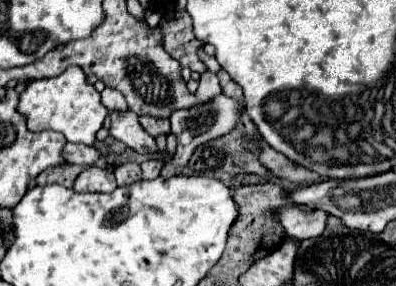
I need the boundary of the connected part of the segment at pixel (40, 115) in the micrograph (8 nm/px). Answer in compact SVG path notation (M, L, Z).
M77 66L67 68L57 78L43 78L29 82L29 86L19 96L17 112L25 118L27 128L31 132L55 130L61 132L67 142L81 142L87 146L95 142L95 134L99 132L107 116L107 108L101 104L99 92L91 84L87 84L85 74Z

